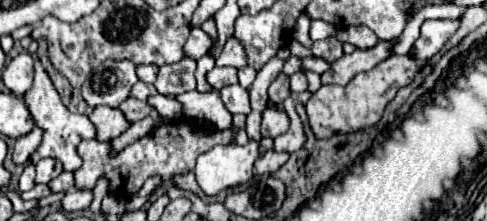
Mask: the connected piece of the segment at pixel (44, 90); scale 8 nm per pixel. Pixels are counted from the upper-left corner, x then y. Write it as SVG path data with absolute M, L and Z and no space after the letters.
M36 60L36 76L34 76L34 86L32 90L24 96L26 104L28 104L28 110L30 114L34 116L36 120L36 126L40 126L44 130L44 138L42 138L42 144L38 146L38 150L32 154L32 162L38 162L40 158L56 158L64 164L64 170L78 170L82 160L76 152L76 144L80 144L80 140L86 140L86 138L94 138L96 136L96 128L94 124L88 120L88 116L82 116L82 114L72 114L66 110L66 106L62 104L58 92L54 90L48 74L44 72L42 64Z

